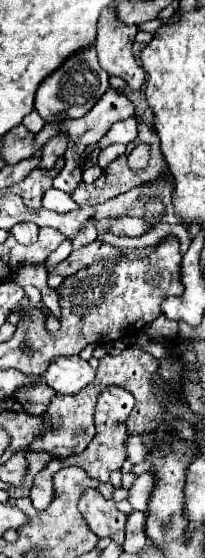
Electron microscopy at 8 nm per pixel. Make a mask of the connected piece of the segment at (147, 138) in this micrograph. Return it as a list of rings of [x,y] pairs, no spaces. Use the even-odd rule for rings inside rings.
[[[139,124],[139,136],[127,146],[127,152],[125,152],[123,156],[119,156],[117,160],[113,160],[113,162],[109,164],[109,168],[101,174],[101,178],[99,178],[97,182],[93,182],[93,184],[81,182],[79,188],[73,192],[73,200],[75,200],[79,206],[101,204],[101,202],[107,202],[107,200],[111,200],[111,198],[115,198],[115,196],[119,196],[119,194],[123,194],[123,192],[135,188],[135,186],[145,184],[147,180],[155,180],[163,170],[167,170],[167,162],[163,162],[163,154],[161,154],[161,150],[159,150],[159,146],[157,146],[157,134],[155,134],[155,130],[149,130],[147,124]],[[139,144],[149,144],[149,146],[151,146],[149,166],[147,166],[145,170],[131,170],[131,168],[127,166],[127,154],[129,154],[135,146],[139,146]]]

